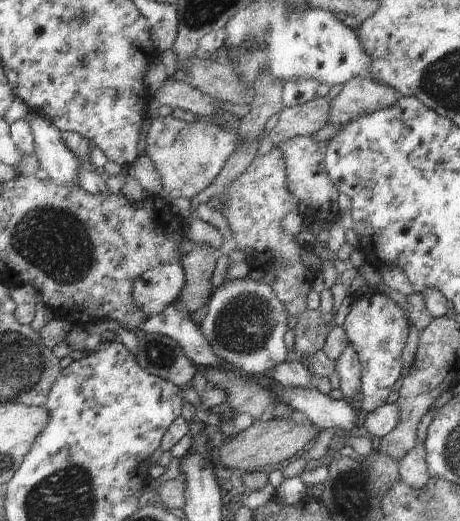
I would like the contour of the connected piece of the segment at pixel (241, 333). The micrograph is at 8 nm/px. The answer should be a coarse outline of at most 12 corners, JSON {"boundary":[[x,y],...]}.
{"boundary":[[227,280],[198,321],[225,363],[268,376],[293,321],[267,282]]}

